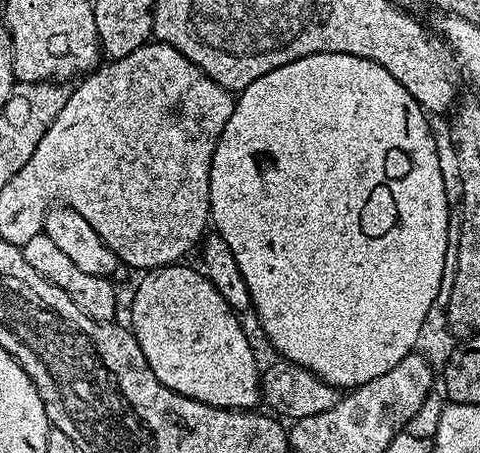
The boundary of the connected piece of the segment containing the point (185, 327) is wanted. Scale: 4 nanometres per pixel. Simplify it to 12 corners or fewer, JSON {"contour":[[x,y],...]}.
{"contour":[[196,267],[140,277],[129,321],[153,376],[255,410],[261,365]]}

